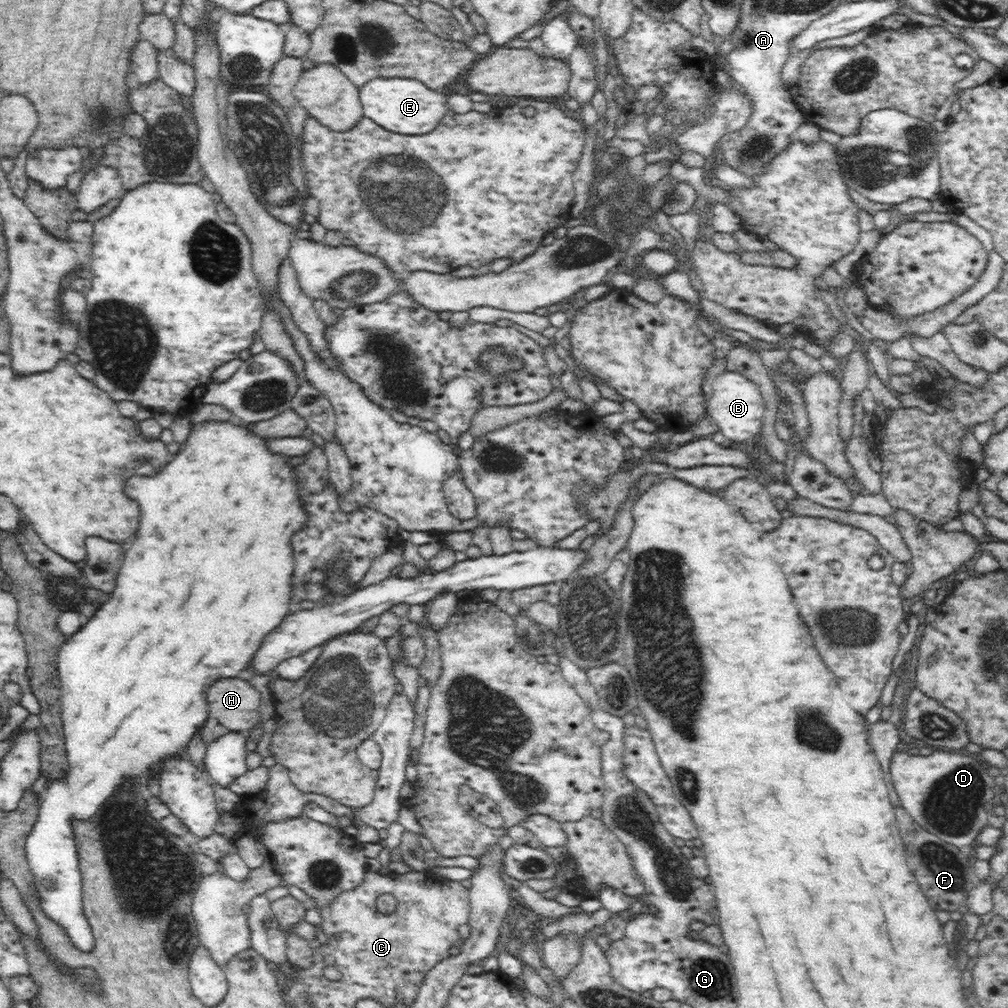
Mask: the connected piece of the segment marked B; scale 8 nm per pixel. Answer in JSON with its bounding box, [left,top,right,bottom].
[706,371,766,442]

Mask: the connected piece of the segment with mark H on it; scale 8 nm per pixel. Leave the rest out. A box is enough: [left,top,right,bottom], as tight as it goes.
[209,678,260,733]

